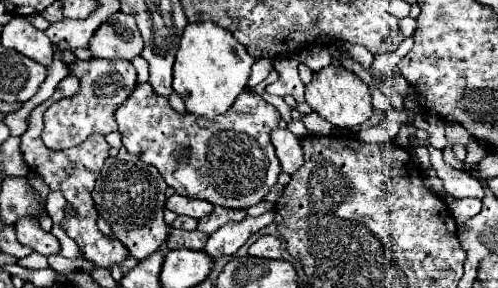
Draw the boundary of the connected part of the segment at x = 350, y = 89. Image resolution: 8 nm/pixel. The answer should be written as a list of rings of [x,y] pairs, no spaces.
[[[327,65],[313,73],[311,83],[305,87],[305,101],[309,107],[327,119],[335,127],[355,127],[369,119],[373,113],[371,107],[371,93],[367,83],[363,83],[355,73],[343,69],[341,65]]]

